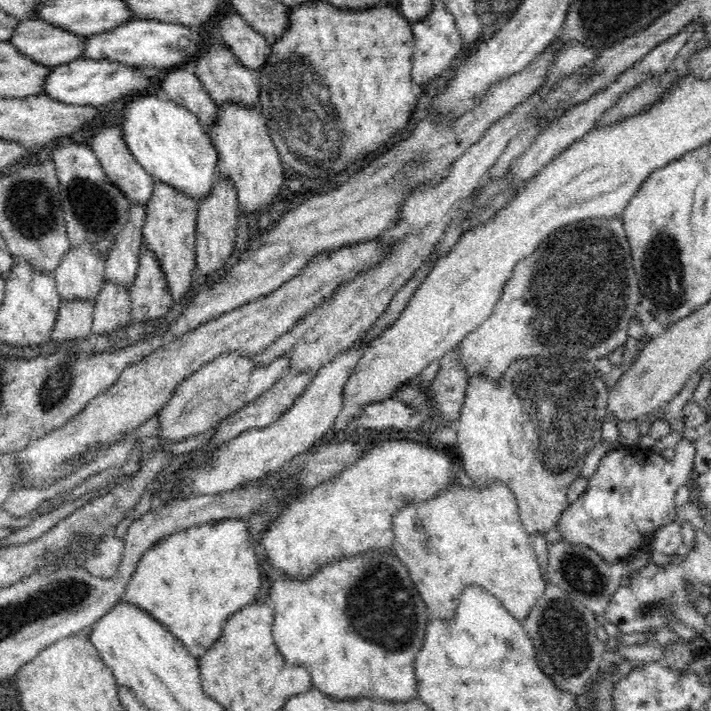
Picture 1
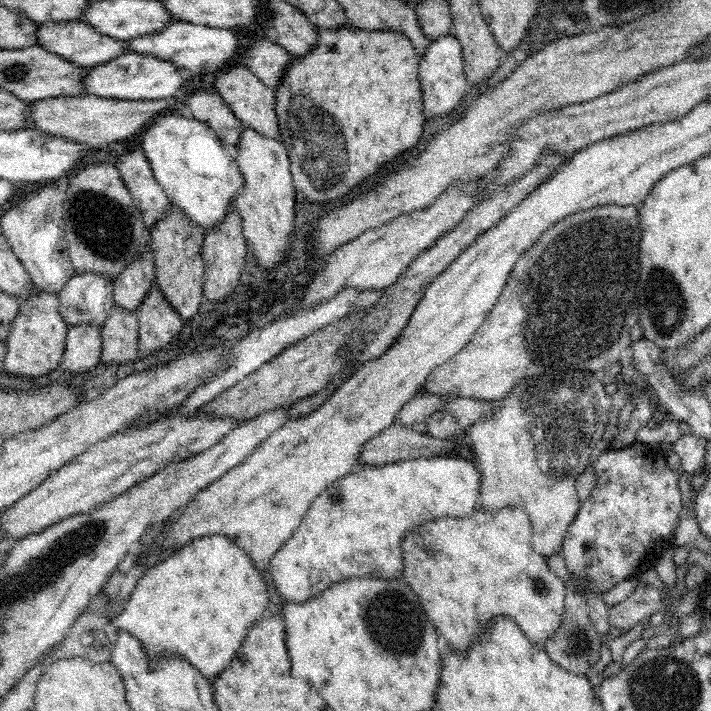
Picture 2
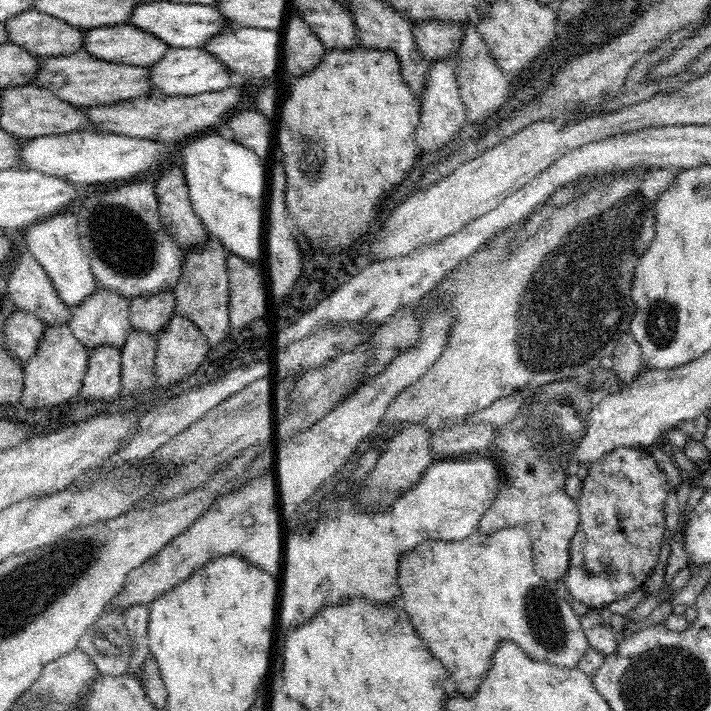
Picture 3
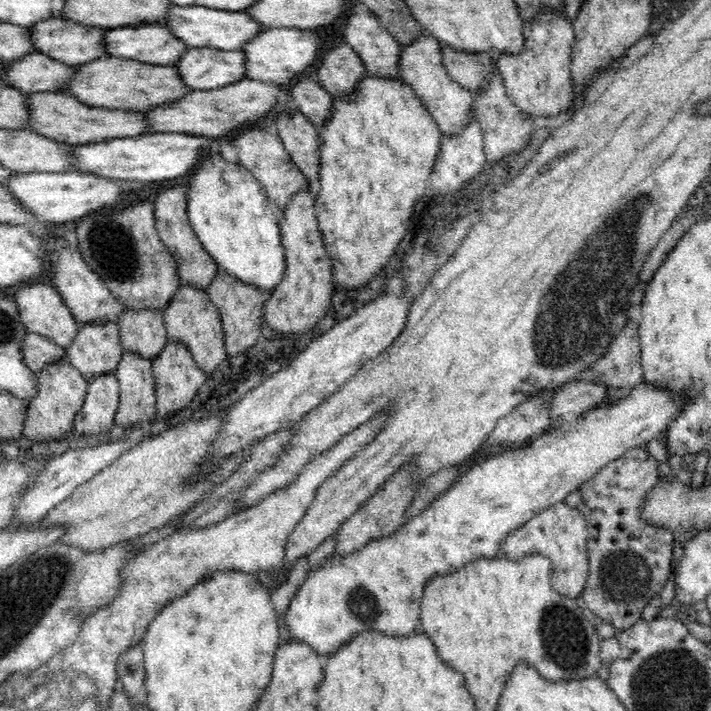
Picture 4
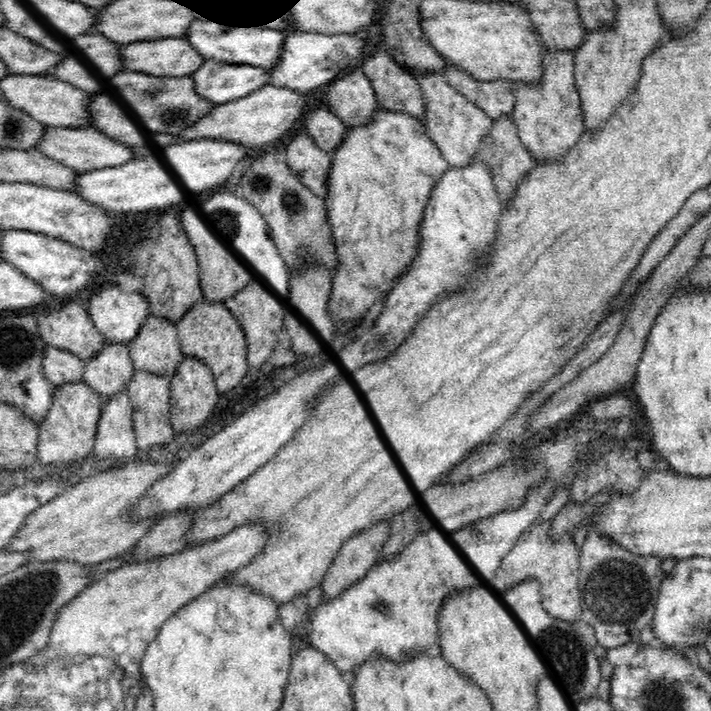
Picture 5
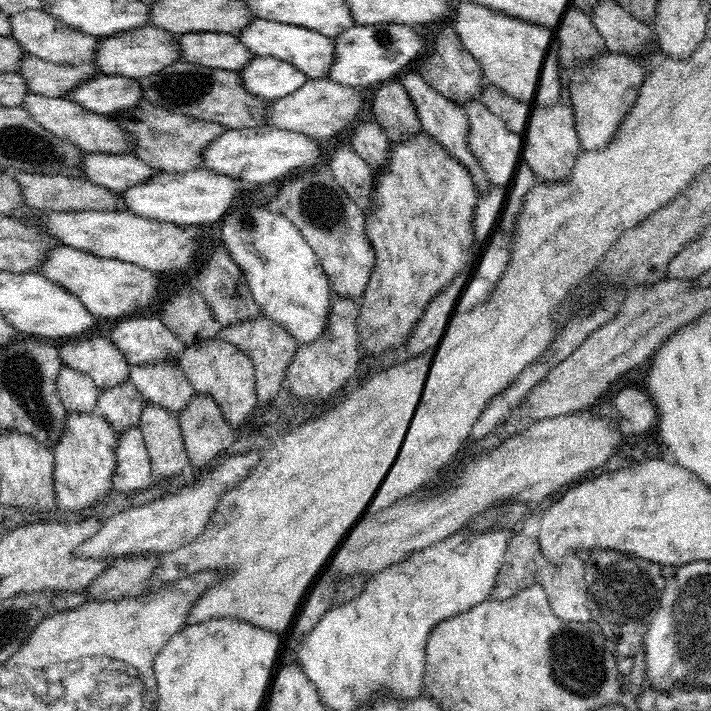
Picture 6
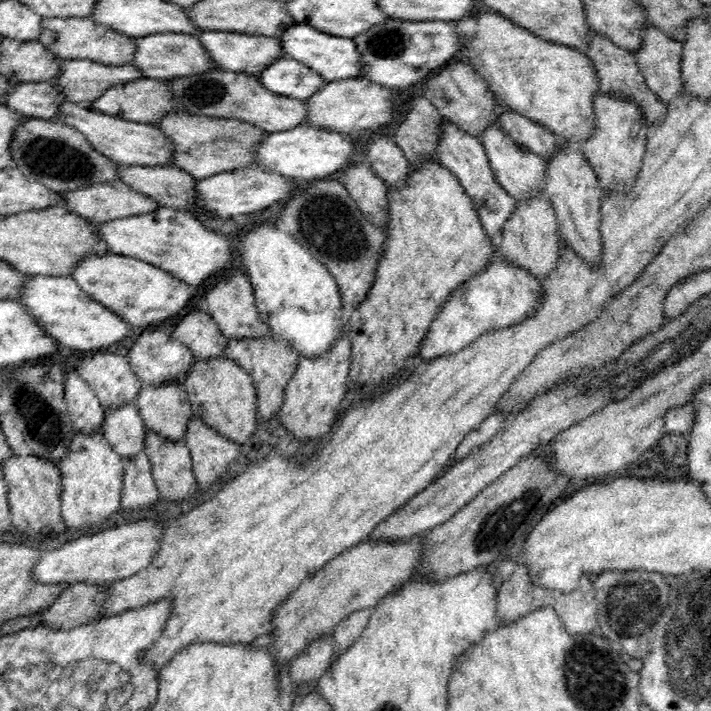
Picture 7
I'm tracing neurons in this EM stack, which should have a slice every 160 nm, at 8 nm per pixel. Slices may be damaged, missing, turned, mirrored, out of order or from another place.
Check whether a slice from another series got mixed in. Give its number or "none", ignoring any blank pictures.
none

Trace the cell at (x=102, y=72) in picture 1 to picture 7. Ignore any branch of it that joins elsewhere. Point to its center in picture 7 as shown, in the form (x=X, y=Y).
(x=289, y=78)

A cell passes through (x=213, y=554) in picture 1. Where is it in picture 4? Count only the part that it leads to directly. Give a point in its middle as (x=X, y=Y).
(x=208, y=655)

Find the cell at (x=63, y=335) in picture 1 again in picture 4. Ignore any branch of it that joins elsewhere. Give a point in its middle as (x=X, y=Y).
(x=98, y=416)

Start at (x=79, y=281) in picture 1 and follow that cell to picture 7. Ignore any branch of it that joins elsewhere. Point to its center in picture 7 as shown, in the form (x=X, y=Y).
(x=123, y=426)

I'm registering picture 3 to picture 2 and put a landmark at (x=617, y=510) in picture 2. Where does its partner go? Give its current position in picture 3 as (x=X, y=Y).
(x=611, y=510)

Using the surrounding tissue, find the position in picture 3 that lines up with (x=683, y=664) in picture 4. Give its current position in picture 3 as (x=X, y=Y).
(x=680, y=664)

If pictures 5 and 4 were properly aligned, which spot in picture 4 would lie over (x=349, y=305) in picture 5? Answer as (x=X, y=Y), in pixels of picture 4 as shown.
(x=360, y=296)

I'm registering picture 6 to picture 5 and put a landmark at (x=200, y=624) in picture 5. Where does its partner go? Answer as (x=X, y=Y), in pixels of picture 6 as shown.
(x=206, y=634)

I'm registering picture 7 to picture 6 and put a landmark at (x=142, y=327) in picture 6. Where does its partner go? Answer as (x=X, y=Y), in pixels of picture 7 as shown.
(x=135, y=324)

